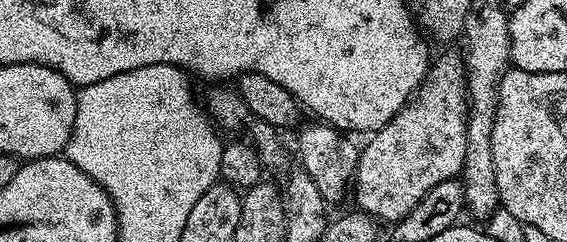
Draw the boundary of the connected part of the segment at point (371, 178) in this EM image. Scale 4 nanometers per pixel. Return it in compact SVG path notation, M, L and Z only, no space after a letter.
M447 53L444 57L436 56L433 64L427 71L427 77L415 90L415 96L385 127L370 134L371 141L359 150L359 162L355 168L353 182L353 197L360 210L368 217L374 217L376 222L394 223L400 221L437 183L454 181L463 172L465 163L465 147L467 146L467 71L462 56Z

